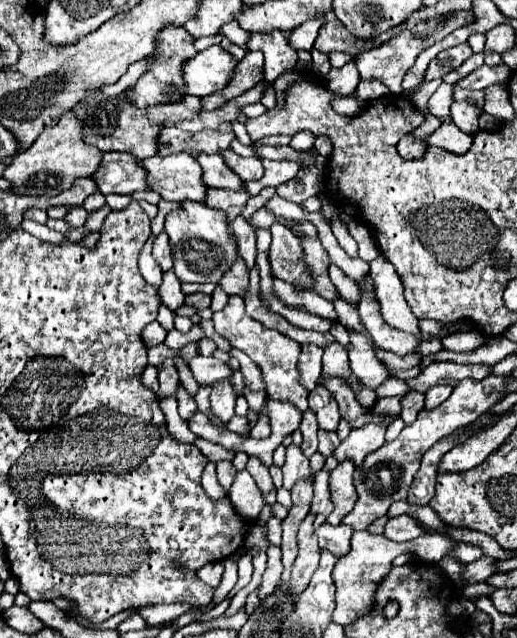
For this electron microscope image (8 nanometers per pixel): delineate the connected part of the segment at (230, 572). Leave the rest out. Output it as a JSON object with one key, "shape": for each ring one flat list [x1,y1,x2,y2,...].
{"shape":[[228,557,222,563,224,563,224,575,222,575,222,581,220,581,220,585,218,585,216,593,214,593,214,601,216,603,220,603,238,581,238,566,237,563,232,561,232,557]]}

